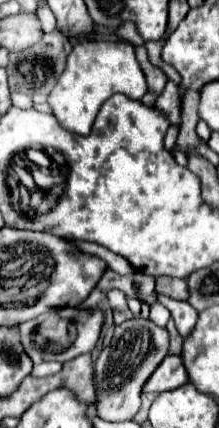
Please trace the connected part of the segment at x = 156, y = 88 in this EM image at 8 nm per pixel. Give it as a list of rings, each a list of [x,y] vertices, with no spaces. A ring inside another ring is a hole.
[[[144,45],[137,46],[135,48],[135,54],[137,54],[137,60],[139,60],[139,66],[147,78],[147,84],[149,84],[149,92],[141,98],[141,102],[147,106],[155,106],[155,100],[157,96],[163,92],[165,84],[167,84],[167,76],[161,68],[153,66],[149,62],[148,53]]]

